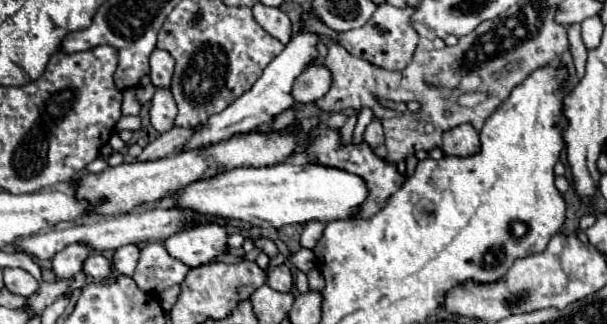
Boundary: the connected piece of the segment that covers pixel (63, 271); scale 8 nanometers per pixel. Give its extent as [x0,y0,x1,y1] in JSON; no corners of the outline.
[52,246,90,280]

